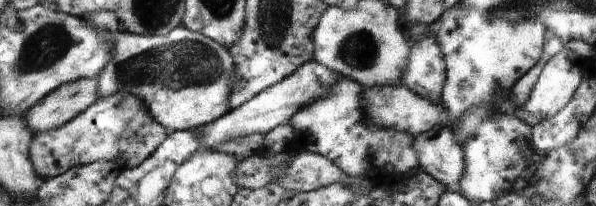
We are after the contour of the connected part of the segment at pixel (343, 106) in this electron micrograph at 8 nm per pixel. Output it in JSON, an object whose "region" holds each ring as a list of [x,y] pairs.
{"region":[[[343,78],[334,90],[294,115],[289,124],[295,131],[294,139],[298,142],[298,149],[327,158],[350,177],[363,176],[372,179],[371,176],[375,176],[377,172],[393,174],[411,168],[417,169],[418,152],[411,146],[415,137],[375,126],[367,116],[367,101],[363,92],[363,86],[357,81]]]}

